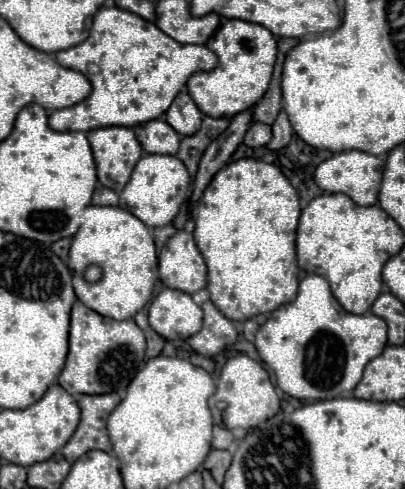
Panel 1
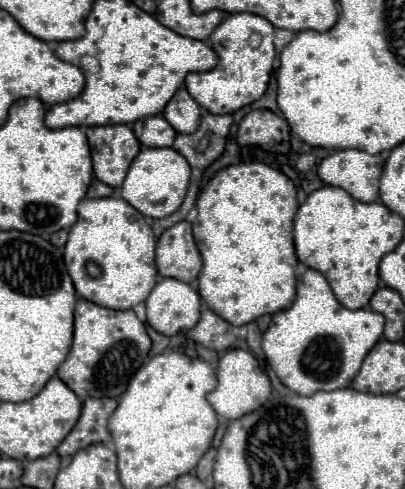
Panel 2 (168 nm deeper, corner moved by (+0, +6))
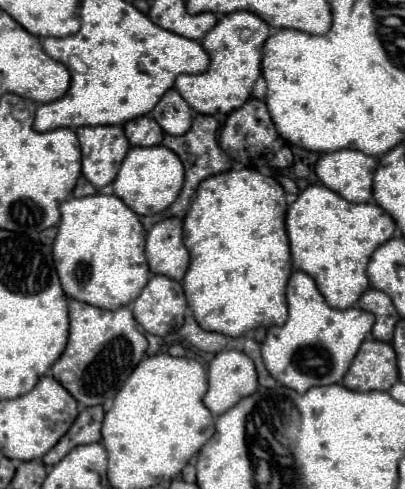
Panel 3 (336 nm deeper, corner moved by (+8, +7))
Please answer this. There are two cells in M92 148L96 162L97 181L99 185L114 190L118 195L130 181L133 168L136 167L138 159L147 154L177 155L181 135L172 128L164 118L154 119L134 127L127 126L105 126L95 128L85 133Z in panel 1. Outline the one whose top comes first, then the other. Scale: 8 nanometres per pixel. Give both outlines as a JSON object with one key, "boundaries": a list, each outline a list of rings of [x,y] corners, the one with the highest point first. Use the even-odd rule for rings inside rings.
{"boundaries":[[[[164,118],[150,120],[132,127],[132,130],[140,141],[143,153],[177,155],[181,135]]],[[[105,126],[89,130],[85,135],[96,162],[98,184],[121,194],[143,156],[132,127]]]]}

